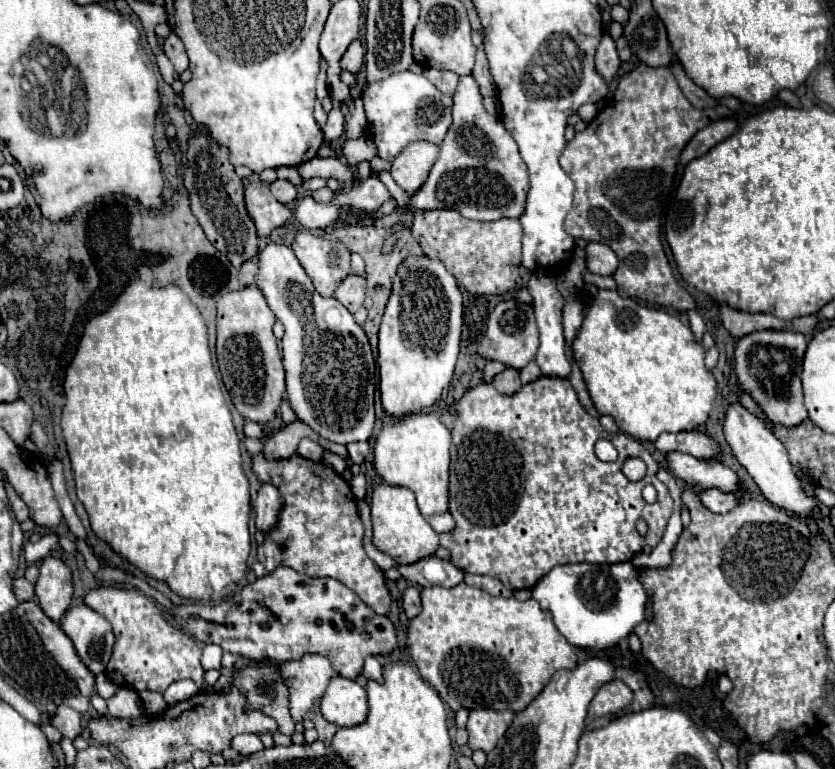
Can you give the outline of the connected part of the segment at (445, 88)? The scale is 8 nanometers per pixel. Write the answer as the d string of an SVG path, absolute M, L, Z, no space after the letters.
M427 68L423 70L423 74L443 92L443 94L453 94L455 92L455 86L459 82L459 76L455 72L449 72L449 70L435 70L435 68Z

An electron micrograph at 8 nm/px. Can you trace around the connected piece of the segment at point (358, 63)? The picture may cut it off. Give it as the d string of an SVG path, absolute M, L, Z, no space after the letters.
M353 40L349 44L349 48L345 50L345 54L341 56L341 68L357 74L361 70L361 66L363 66L363 58L365 58L365 50L363 50L361 42Z

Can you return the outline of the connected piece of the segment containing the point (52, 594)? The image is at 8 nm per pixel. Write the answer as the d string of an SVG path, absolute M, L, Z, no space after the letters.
M53 556L41 560L41 574L35 582L35 596L43 612L53 622L59 622L61 616L67 612L73 596L71 570L63 560L57 560Z

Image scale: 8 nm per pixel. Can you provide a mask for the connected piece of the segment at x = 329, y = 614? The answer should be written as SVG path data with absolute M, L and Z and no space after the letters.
M279 566L247 584L239 594L215 606L179 604L167 610L173 620L203 644L217 644L225 652L253 662L299 660L303 654L337 658L337 674L355 680L367 656L391 654L397 630L387 616L375 614L355 592L335 578L311 578Z

